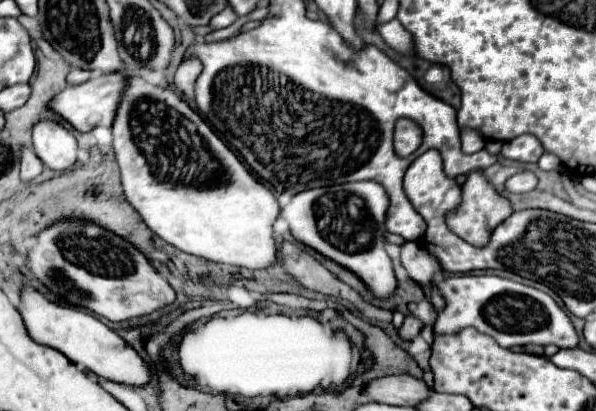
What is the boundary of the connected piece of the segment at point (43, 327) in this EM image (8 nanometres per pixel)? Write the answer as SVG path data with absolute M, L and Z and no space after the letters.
M22 286L20 292L20 314L24 318L26 330L30 338L42 346L54 348L62 352L74 364L82 364L86 370L128 386L140 386L150 380L148 366L144 360L130 348L114 330L102 324L94 314L76 308L76 306L60 306L48 300L42 292L32 286Z

